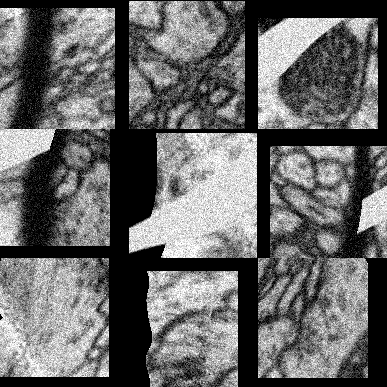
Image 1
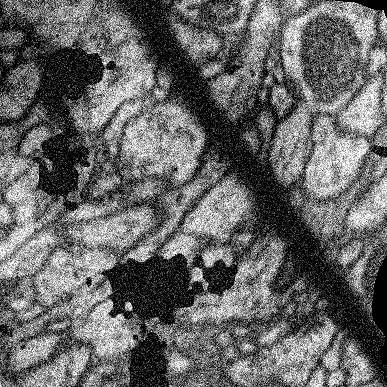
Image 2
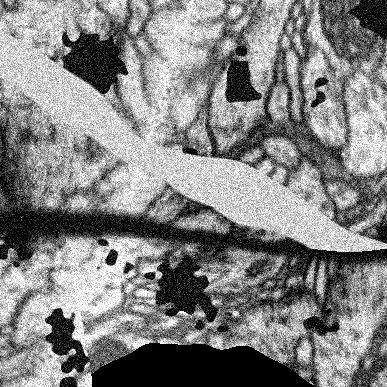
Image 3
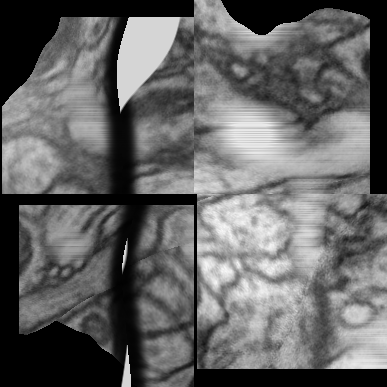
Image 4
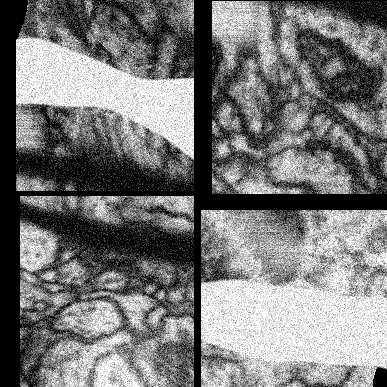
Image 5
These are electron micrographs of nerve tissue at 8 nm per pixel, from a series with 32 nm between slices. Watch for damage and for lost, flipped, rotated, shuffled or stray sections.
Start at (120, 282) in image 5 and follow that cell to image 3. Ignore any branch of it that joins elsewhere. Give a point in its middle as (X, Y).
(278, 107)

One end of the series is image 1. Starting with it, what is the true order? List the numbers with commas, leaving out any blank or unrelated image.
1, 3, 4, 2, 5

